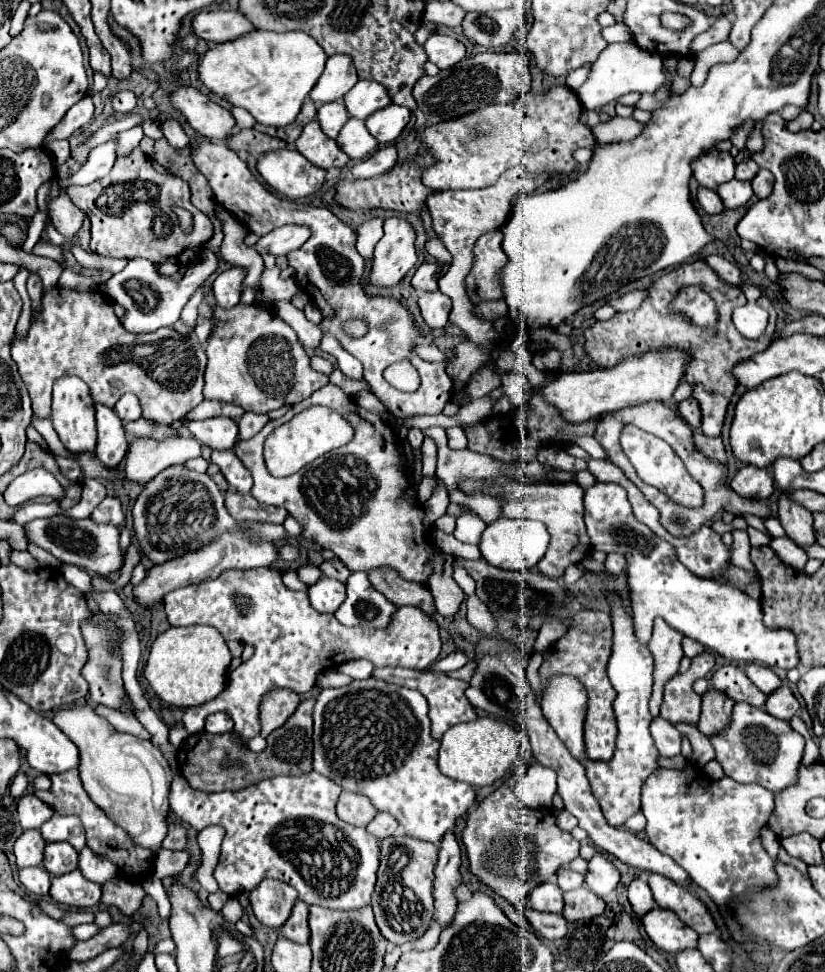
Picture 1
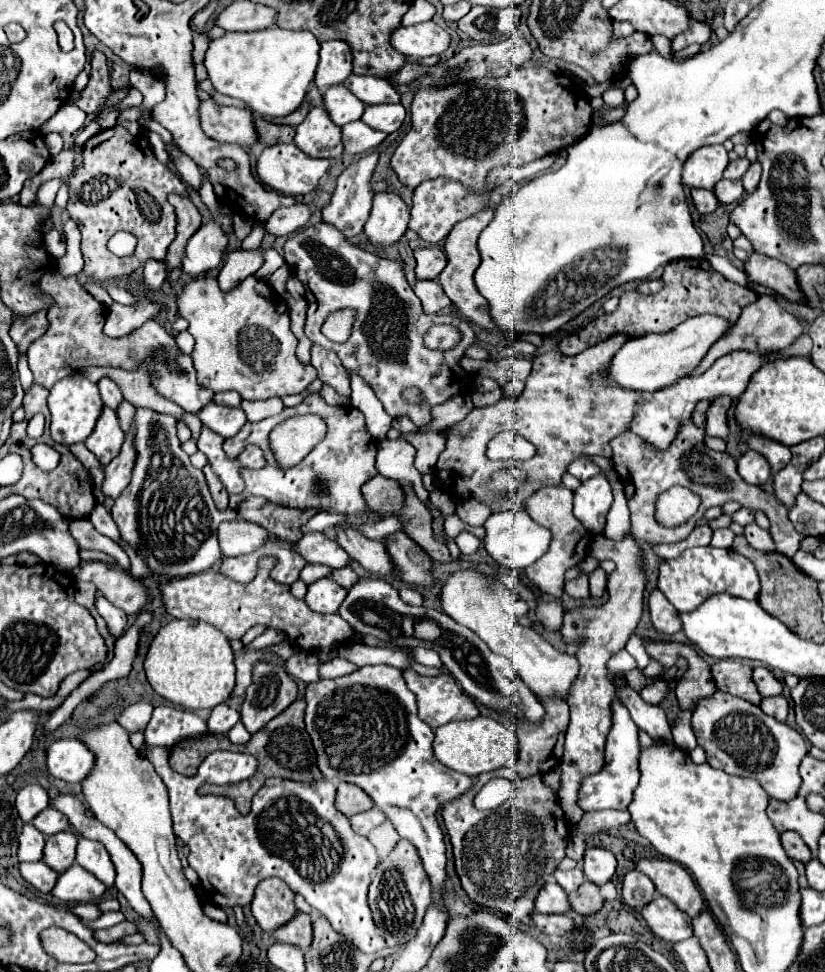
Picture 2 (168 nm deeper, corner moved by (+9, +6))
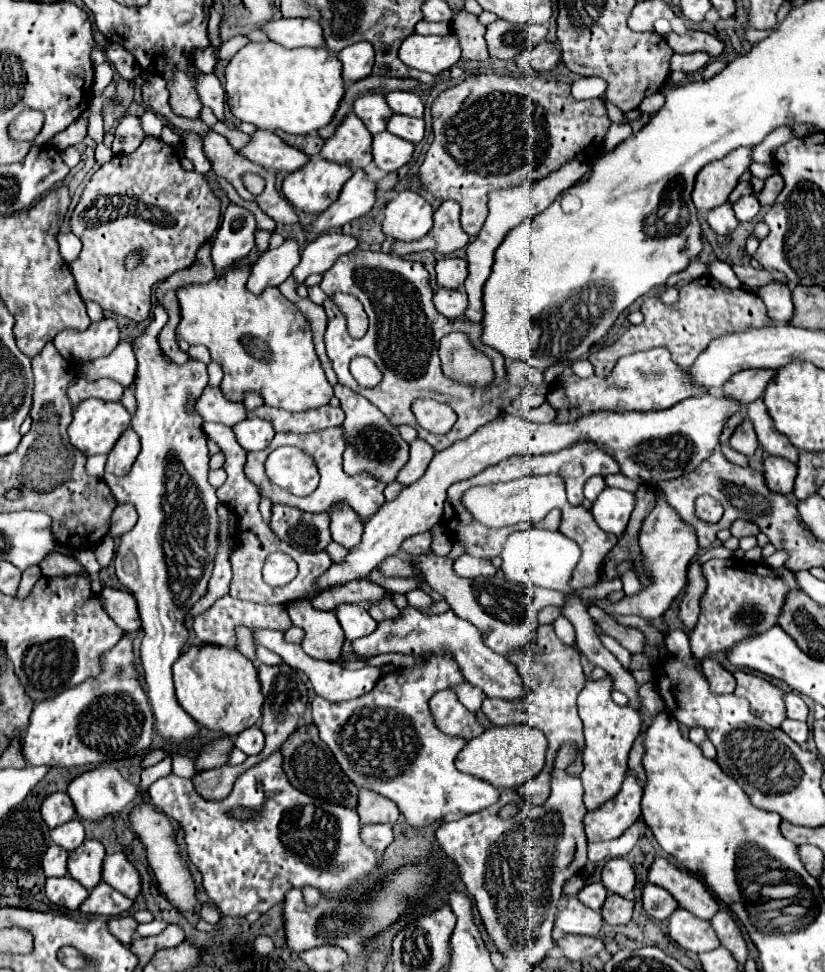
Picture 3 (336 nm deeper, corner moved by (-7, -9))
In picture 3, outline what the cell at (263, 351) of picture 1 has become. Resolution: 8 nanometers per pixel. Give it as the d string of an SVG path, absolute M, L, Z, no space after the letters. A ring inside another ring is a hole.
M250 266L230 268L208 284L192 284L180 288L178 300L182 308L182 322L176 334L188 344L202 344L210 350L212 360L218 362L224 370L224 380L220 384L222 394L232 402L242 402L246 392L256 392L264 398L264 404L282 410L310 410L328 404L334 396L334 390L326 380L324 370L320 368L306 318L296 310L296 306L288 298L282 296L278 288L268 288L260 296L250 294L246 290L248 268Z

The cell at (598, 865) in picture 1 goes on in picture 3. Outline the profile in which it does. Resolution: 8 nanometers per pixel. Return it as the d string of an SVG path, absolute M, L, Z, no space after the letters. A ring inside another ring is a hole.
M612 858L602 868L602 884L610 892L614 892L618 896L626 896L636 884L634 868L624 858Z

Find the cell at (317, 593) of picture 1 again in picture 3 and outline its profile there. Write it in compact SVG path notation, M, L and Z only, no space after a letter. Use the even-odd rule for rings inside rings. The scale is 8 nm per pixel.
M338 604L334 610L346 638L356 640L360 636L366 636L376 628L376 620L366 612L362 604Z

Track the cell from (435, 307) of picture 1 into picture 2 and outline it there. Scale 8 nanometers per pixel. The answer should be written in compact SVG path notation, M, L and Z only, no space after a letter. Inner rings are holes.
M418 279L414 285L414 293L420 297L424 313L438 313L450 305L442 285L436 281L420 281Z

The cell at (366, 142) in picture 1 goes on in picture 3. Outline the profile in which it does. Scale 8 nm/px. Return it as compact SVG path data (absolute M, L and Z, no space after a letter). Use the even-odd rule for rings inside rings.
M380 132L372 138L372 158L384 172L392 172L404 166L412 158L412 152L414 144L396 138L390 132Z

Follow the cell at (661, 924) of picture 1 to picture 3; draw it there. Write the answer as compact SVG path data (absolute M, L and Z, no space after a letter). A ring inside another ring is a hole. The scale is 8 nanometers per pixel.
M678 908L670 916L668 934L678 946L682 946L682 948L686 948L686 950L690 950L694 954L710 952L710 950L720 946L720 940L716 938L710 922L692 916L684 908Z

